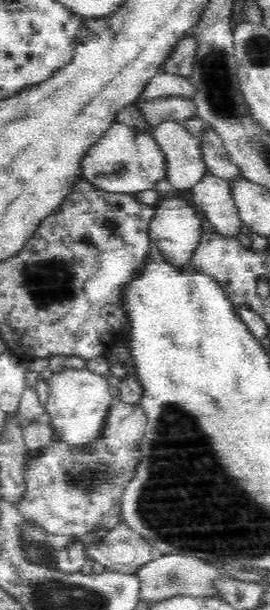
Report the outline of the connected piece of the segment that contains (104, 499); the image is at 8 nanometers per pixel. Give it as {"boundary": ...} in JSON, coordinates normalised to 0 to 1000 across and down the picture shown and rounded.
{"boundary":[[[430,654],[381,702],[381,720],[322,733],[259,733],[200,718],[141,751],[100,752],[96,810],[63,830],[81,848],[163,866],[174,875],[274,882],[319,882],[352,867],[422,867],[456,856],[444,823],[519,757],[541,695],[519,659],[481,662]]]}

